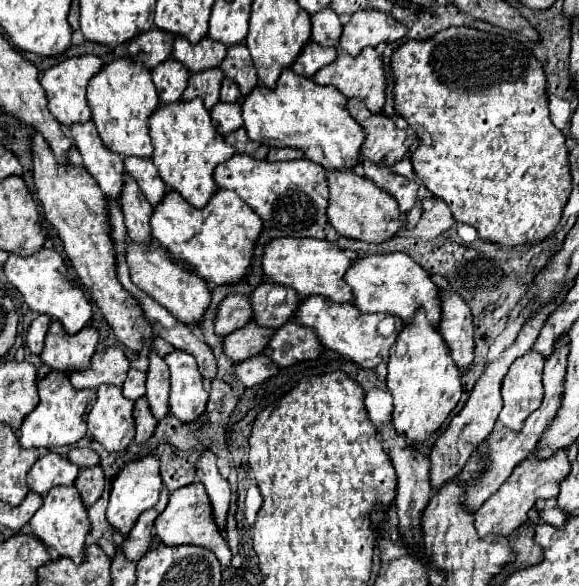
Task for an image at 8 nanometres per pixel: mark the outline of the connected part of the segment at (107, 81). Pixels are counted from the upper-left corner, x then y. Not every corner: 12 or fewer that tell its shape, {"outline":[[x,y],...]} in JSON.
{"outline":[[117,57],[89,81],[103,143],[151,157],[159,97],[139,59]]}

